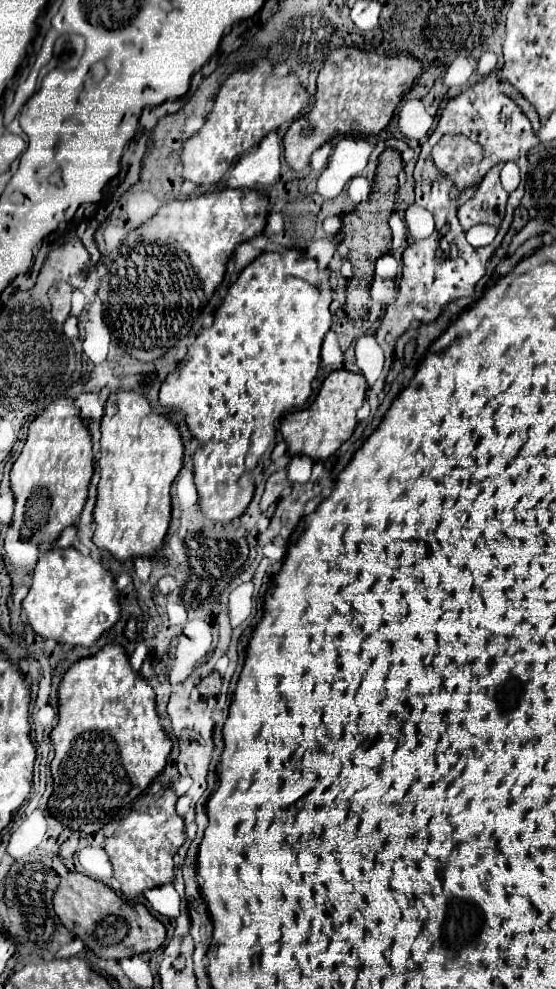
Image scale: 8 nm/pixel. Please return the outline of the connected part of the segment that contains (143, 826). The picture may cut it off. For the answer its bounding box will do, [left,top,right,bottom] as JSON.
[104,789,186,897]

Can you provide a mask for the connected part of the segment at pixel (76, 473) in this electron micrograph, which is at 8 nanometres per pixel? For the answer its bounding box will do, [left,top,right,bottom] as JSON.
[10,397,92,545]

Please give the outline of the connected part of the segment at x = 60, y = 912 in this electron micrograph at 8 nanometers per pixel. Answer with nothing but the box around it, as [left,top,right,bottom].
[54,873,166,959]

